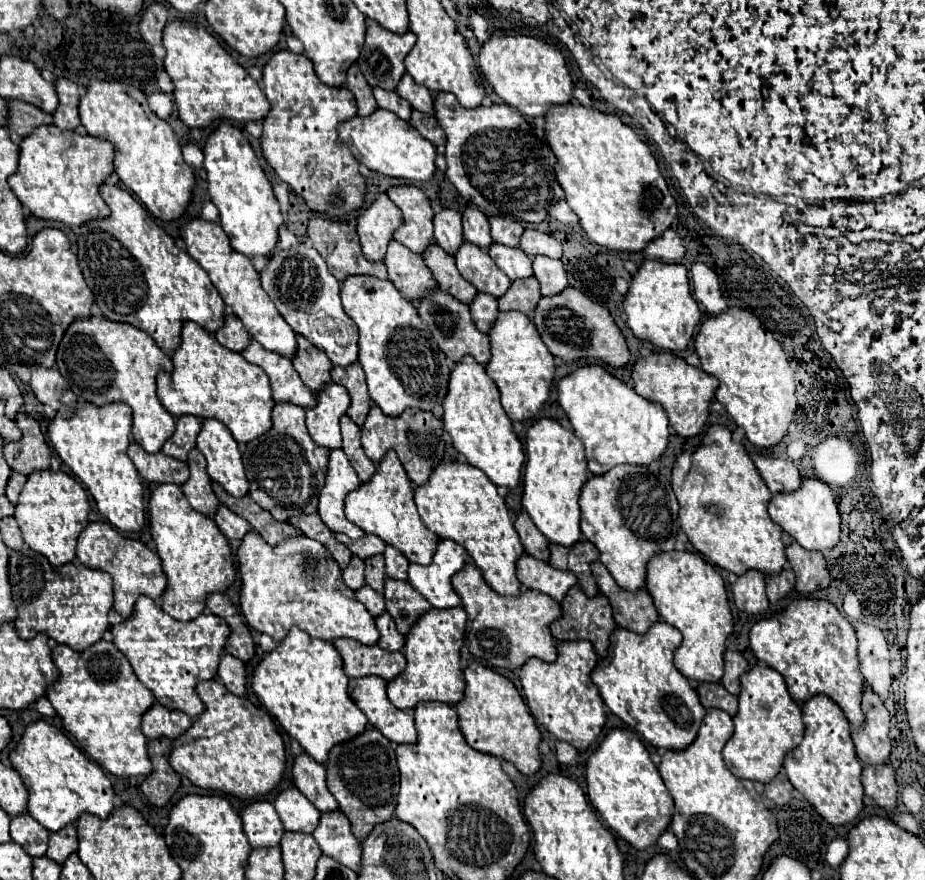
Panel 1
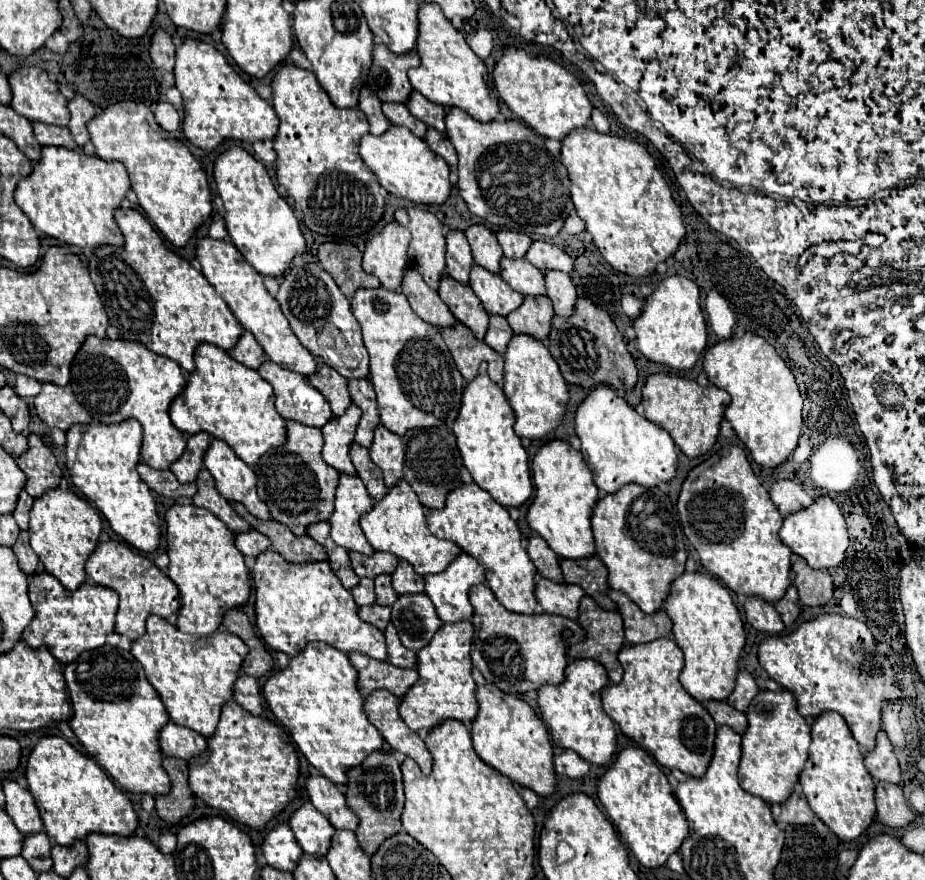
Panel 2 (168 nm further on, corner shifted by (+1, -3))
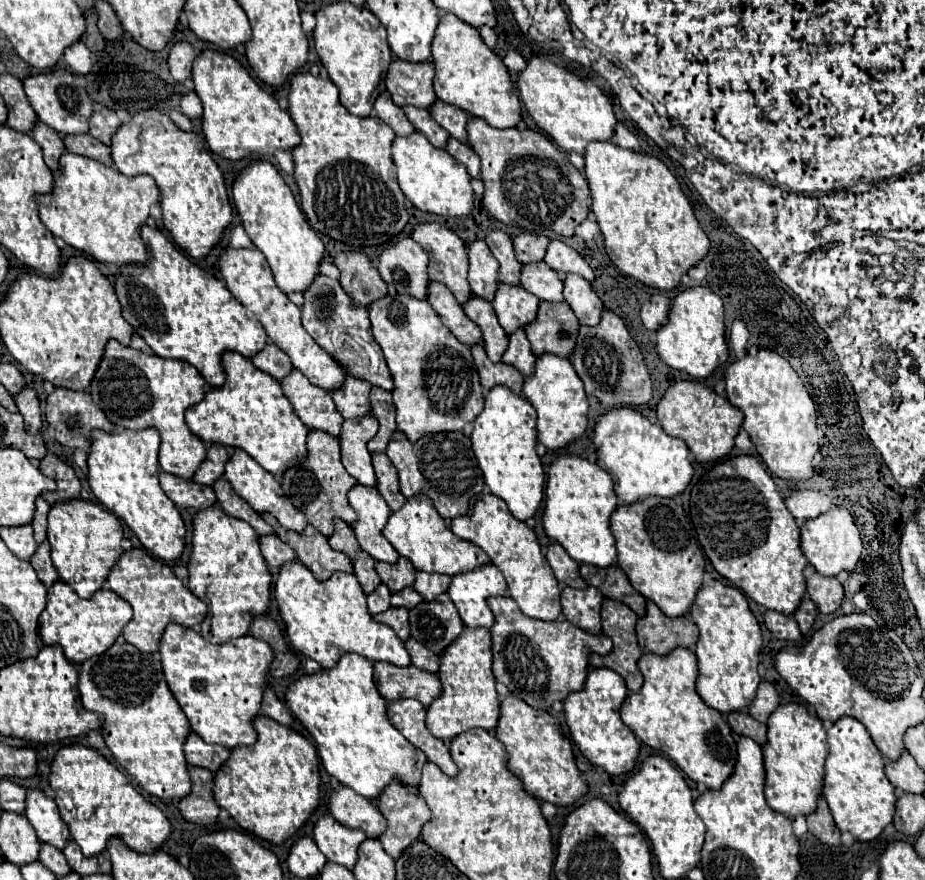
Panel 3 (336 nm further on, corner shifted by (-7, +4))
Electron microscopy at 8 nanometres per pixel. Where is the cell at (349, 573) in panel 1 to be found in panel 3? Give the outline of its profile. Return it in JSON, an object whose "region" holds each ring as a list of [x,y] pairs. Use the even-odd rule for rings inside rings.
{"region":[[[379,586],[373,594],[369,594],[367,596],[367,604],[369,604],[369,612],[375,616],[375,614],[381,614],[381,612],[385,612],[385,610],[389,610],[391,608],[391,600],[389,600],[389,590],[387,590],[387,586]]]}

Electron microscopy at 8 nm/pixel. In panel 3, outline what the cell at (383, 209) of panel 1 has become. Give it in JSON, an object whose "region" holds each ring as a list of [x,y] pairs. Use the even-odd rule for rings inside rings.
{"region":[[[401,238],[379,256],[379,274],[397,294],[427,300],[427,264],[427,252],[413,238]]]}

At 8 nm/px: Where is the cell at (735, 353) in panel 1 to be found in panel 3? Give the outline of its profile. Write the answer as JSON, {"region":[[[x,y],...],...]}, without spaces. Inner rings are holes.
{"region":[[[759,350],[757,356],[749,354],[743,360],[729,364],[725,384],[729,402],[745,414],[743,428],[757,448],[763,464],[775,476],[789,482],[813,478],[815,468],[811,462],[819,452],[817,412],[805,384],[791,364],[771,350]]]}

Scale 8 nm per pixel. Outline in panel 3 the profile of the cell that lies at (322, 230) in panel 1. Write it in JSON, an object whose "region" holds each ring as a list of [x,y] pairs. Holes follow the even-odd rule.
{"region":[[[341,252],[335,256],[335,266],[341,270],[341,286],[351,296],[355,306],[369,308],[375,300],[387,294],[387,284],[361,252]]]}

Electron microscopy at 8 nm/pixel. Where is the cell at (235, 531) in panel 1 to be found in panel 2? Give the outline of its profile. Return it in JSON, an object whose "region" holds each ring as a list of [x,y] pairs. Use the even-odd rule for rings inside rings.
{"region":[[[249,529],[249,531],[239,531],[235,533],[235,547],[243,553],[243,555],[249,555],[249,557],[255,557],[255,553],[261,553],[263,549],[269,549],[271,543],[269,539],[255,531],[255,529]]]}

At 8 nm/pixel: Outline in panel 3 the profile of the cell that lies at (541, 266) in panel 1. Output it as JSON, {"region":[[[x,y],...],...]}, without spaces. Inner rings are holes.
{"region":[[[567,274],[565,278],[565,302],[571,306],[575,316],[583,326],[597,326],[601,322],[601,312],[603,312],[603,302],[591,288],[591,284],[577,276],[577,274]]]}

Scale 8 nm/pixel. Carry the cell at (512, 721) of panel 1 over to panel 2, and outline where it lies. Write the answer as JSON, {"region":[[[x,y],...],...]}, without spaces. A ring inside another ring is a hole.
{"region":[[[493,683],[477,687],[475,695],[479,703],[479,713],[471,721],[471,739],[477,755],[511,781],[531,787],[537,795],[551,795],[555,791],[553,747],[547,727],[535,715],[531,705],[515,695],[501,691]]]}

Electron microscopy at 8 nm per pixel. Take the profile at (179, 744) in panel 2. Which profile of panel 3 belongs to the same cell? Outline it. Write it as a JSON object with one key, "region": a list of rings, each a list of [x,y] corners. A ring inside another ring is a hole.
{"region":[[[195,732],[185,742],[185,756],[191,766],[207,768],[211,772],[217,772],[227,760],[229,760],[229,748],[219,744],[207,744],[203,742]]]}

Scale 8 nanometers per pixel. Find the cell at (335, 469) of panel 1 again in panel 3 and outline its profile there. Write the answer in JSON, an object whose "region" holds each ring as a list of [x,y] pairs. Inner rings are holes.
{"region":[[[353,486],[349,490],[349,504],[357,512],[359,520],[357,526],[353,526],[353,532],[361,544],[361,548],[373,556],[377,562],[395,564],[399,554],[395,548],[387,542],[383,536],[383,526],[387,524],[391,510],[383,496],[377,490],[371,490],[367,486]]]}

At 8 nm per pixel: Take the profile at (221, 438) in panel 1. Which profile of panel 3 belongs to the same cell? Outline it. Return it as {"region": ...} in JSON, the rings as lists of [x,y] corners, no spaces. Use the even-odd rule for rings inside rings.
{"region":[[[235,450],[233,456],[229,458],[227,466],[225,466],[225,478],[231,482],[233,490],[249,504],[255,508],[255,512],[269,512],[273,514],[281,526],[285,526],[287,530],[293,532],[303,532],[307,526],[307,518],[301,510],[297,510],[291,500],[283,494],[279,480],[273,474],[267,474],[267,470],[263,470],[249,454],[243,454],[243,450]]]}

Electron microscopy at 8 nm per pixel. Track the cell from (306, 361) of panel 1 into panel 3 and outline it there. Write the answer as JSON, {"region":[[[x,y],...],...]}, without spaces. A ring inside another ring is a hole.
{"region":[[[347,376],[347,382],[339,392],[333,392],[333,402],[337,410],[343,414],[343,418],[363,418],[371,414],[371,404],[369,404],[369,392],[371,392],[371,382],[357,380]]]}

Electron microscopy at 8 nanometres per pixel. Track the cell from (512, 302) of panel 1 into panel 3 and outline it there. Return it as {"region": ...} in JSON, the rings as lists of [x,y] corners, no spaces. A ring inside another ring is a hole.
{"region":[[[541,302],[535,322],[531,322],[525,332],[535,356],[555,354],[561,358],[569,358],[577,344],[579,322],[567,302]]]}

